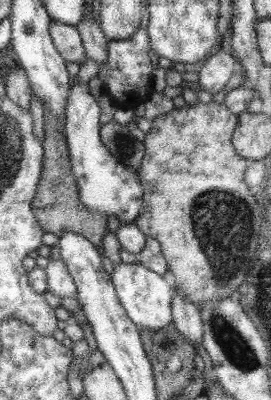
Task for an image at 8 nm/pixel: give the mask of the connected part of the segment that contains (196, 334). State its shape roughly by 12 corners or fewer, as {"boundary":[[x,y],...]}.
{"boundary":[[174,293],[175,328],[190,345],[203,343],[200,307]]}

